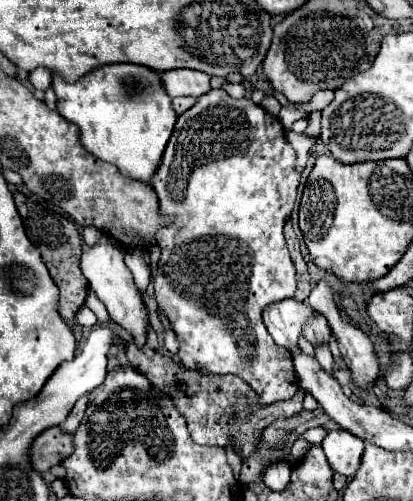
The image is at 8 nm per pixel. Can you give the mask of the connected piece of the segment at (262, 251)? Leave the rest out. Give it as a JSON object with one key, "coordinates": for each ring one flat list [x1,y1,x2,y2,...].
{"coordinates":[[210,90,208,94,200,96,190,110,186,110,184,114,178,116,172,138,168,140,168,146,164,150,164,158,160,160,160,166,156,168,156,176,152,176,152,182,150,182,156,188,156,194,160,198,160,212,176,218,168,228,158,230,158,234,156,234,156,242,162,250,162,256,160,256,160,264,158,264,158,276,154,276,152,280,154,280,158,306,170,318,172,330,178,336,178,342,180,342,178,358,180,358,182,366,186,366,190,370,198,370,202,374,236,374,236,376,240,376,254,392,258,392,262,406,268,406,272,402,280,402,280,400,288,400,300,388,296,382,292,360,288,358,284,348,274,344,272,336,268,334,268,330,262,322,262,310,268,304,280,302,284,298,292,298,294,290,296,290,296,270,292,266,292,260,290,260,290,254,288,254,288,248,284,242,284,234,282,234,282,228,294,208,296,190,298,190,298,184,302,178,302,174,298,170,294,170,294,166,296,166,296,152,288,144,286,130,282,128,282,124,276,116,266,112,262,106,254,104,250,98,236,100,236,98,228,96,224,90]]}

